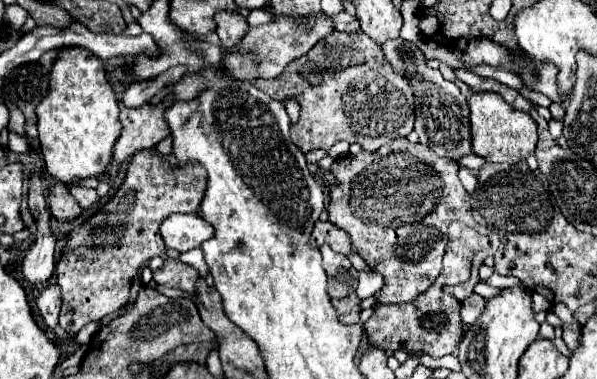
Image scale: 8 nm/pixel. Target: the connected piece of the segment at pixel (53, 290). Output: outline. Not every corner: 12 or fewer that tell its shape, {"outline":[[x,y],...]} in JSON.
{"outline":[[44,289],[36,307],[48,329],[58,325],[60,289]]}

